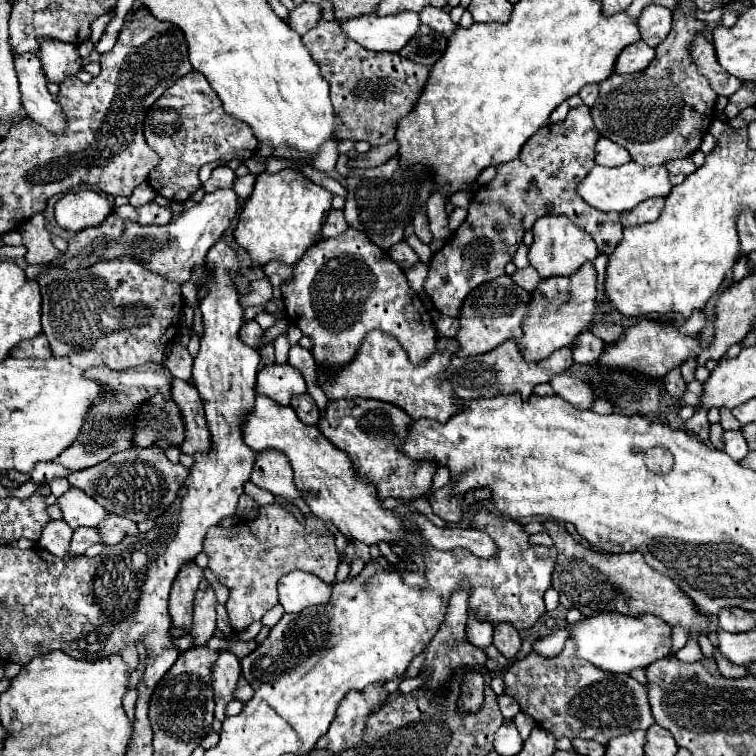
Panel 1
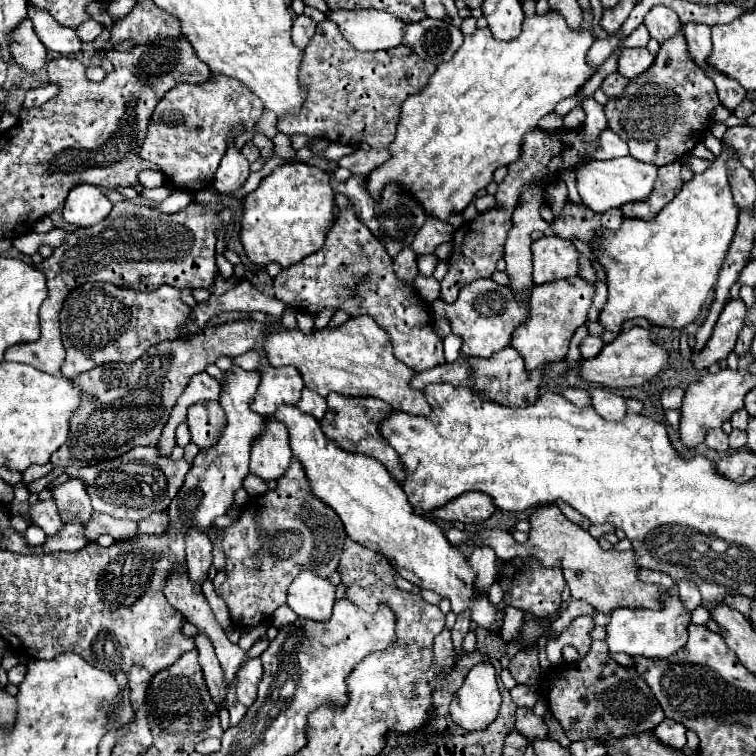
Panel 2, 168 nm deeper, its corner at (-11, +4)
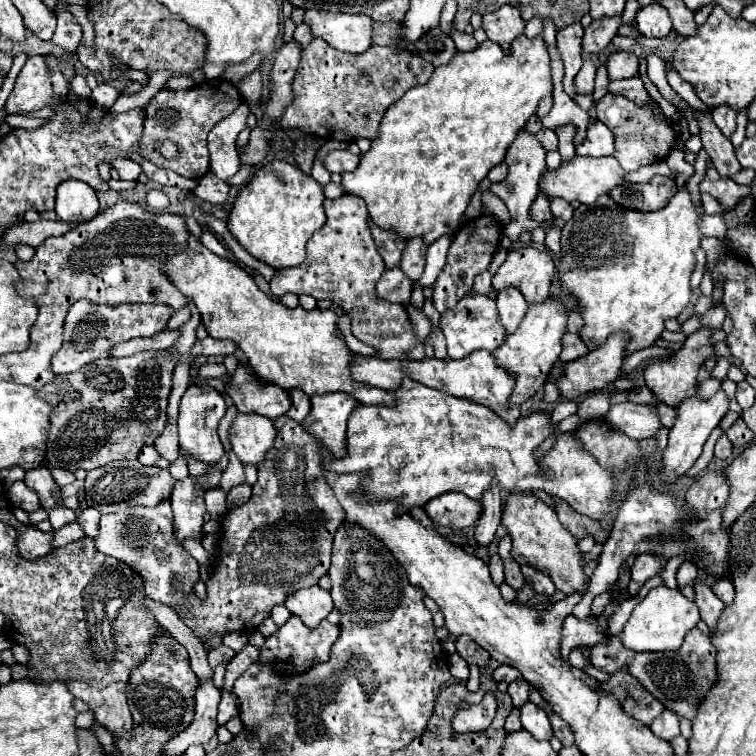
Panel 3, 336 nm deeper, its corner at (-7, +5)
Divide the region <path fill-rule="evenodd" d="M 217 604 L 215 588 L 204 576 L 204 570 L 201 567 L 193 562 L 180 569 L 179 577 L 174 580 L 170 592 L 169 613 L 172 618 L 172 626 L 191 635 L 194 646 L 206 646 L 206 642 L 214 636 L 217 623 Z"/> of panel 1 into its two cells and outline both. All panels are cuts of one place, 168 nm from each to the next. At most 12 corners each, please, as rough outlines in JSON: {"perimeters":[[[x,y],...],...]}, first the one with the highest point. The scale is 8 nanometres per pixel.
{"perimeters":[[[180,569],[169,598],[172,626],[191,635],[195,595],[204,570]],[[206,576],[195,595],[191,637],[206,646],[216,630],[215,588]]]}

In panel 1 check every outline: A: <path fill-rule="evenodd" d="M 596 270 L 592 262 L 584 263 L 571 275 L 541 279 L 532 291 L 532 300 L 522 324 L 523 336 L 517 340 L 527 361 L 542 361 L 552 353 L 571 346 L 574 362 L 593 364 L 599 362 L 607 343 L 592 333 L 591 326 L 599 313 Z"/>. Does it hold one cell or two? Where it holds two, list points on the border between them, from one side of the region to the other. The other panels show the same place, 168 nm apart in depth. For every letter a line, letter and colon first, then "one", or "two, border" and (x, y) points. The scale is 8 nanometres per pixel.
A: two, border (590, 330), (584, 330), (572, 342), (572, 345)

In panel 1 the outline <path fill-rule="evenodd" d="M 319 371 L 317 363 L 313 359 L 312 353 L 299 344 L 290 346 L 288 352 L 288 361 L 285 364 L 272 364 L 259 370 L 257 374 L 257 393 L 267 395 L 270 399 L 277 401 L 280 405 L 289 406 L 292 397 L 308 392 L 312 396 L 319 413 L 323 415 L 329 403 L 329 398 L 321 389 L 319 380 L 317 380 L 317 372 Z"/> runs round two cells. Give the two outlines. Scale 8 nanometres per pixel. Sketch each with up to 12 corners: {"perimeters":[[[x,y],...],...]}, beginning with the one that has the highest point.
{"perimeters":[[[290,346],[287,362],[302,375],[323,415],[329,398],[321,389],[312,353]],[[287,362],[261,368],[256,390],[280,405],[307,392]]]}

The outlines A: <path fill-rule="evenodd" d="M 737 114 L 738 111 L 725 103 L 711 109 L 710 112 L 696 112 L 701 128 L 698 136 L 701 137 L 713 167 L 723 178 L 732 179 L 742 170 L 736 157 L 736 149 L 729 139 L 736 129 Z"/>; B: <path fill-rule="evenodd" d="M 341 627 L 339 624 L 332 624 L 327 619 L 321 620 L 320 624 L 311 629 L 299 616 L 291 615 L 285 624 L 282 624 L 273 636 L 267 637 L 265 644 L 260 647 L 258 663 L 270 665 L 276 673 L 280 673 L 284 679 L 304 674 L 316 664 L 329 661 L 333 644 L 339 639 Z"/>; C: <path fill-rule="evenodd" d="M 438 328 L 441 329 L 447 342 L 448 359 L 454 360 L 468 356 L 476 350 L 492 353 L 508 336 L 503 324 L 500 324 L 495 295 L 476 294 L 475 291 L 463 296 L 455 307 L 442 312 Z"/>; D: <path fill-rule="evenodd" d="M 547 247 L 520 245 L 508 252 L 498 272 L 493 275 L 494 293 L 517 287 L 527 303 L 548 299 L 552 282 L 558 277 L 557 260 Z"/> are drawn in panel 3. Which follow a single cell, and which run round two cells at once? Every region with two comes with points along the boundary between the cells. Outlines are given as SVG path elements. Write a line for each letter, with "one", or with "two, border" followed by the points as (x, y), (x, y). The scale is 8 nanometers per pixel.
A: two, border (710, 112), (714, 124), (728, 137)
B: one
C: one
D: one

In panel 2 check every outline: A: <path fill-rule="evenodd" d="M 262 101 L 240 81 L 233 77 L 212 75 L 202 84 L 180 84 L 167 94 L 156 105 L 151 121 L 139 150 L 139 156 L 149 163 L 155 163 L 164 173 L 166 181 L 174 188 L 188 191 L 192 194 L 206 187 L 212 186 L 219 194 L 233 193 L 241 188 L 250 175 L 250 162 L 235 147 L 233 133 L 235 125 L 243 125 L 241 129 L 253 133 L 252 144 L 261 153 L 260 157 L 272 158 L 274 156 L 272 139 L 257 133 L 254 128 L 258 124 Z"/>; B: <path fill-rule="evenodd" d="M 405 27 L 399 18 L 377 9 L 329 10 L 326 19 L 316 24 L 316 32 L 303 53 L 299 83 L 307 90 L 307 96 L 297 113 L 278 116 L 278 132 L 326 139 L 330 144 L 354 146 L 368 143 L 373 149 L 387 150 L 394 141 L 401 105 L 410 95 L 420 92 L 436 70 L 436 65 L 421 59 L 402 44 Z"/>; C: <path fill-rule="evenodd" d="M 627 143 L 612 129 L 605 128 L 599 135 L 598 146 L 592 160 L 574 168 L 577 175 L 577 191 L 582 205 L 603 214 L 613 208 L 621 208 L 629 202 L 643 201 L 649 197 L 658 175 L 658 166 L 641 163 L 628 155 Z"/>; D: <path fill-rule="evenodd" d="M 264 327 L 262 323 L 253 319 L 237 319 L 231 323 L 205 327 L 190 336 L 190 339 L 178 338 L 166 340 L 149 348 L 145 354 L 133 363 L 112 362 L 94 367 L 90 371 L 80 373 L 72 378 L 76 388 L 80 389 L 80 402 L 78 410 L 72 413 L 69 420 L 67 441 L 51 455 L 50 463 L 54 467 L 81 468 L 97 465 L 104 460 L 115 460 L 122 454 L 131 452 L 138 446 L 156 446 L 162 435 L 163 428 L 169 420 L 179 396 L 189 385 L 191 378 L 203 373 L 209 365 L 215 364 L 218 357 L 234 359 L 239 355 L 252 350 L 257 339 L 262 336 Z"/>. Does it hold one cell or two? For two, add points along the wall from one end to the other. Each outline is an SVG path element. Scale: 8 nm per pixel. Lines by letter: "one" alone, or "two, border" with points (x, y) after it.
A: two, border (233, 138), (231, 137), (225, 145), (224, 153), (214, 172), (211, 185)
B: two, border (326, 18), (331, 20), (339, 32), (359, 50), (387, 49), (402, 44)
C: two, border (627, 154), (617, 158), (593, 158)
D: one

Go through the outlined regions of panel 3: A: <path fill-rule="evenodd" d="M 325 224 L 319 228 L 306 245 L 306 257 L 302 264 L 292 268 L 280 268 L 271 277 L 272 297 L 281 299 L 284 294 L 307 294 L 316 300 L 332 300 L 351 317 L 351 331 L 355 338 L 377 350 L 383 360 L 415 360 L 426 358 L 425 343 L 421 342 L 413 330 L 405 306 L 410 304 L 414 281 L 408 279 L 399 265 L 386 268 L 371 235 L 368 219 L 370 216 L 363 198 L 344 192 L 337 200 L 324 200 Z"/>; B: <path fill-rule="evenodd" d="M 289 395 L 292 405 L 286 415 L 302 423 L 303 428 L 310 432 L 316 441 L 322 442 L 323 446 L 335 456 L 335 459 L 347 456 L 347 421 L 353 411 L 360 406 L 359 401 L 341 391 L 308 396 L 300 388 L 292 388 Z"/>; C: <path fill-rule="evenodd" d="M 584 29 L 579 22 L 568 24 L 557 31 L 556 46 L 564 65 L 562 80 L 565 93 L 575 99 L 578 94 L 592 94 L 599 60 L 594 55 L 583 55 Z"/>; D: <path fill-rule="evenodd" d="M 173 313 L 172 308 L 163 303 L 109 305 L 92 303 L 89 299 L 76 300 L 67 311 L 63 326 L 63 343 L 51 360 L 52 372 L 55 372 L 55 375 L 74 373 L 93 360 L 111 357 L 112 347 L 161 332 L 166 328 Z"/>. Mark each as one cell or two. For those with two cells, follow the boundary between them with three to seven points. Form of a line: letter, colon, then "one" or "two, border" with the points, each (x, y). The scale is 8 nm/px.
A: two, border (386, 268), (376, 282), (376, 294), (383, 299), (400, 303), (404, 306)
B: two, border (310, 396), (310, 410), (302, 420), (302, 423)
C: two, border (584, 55), (573, 79), (573, 86), (578, 93)
D: one

